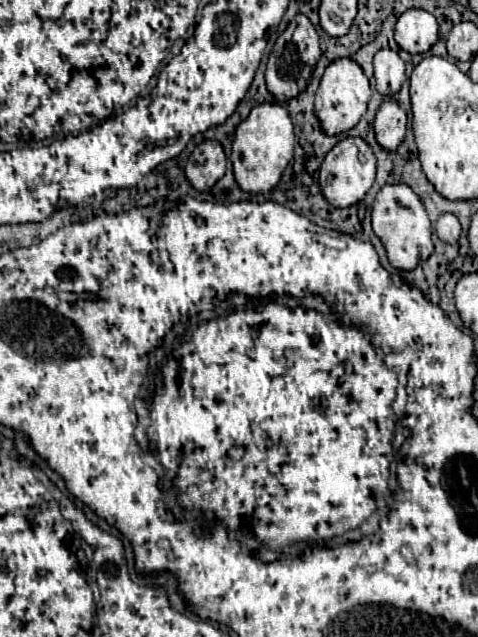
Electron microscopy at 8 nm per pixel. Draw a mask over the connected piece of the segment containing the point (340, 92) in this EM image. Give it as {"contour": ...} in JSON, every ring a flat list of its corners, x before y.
{"contour":[[339,58,333,64,329,64,325,68,325,74,321,78,321,84,319,84,319,90,317,90,317,96,315,96,315,114,319,118,321,130,327,136,335,136,335,134,347,132,353,126,357,126,357,122,361,120,361,116,367,110,369,96,371,96,369,80,363,74,361,66,357,66,349,58]]}

